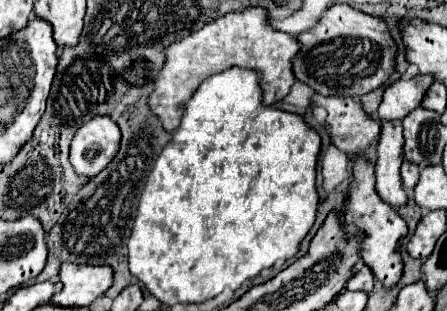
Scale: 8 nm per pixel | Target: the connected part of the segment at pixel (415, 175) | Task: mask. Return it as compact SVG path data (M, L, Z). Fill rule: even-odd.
M405 160L403 166L401 166L401 178L403 178L405 188L411 190L417 184L417 180L419 180L419 168L415 164L411 164L411 162Z

